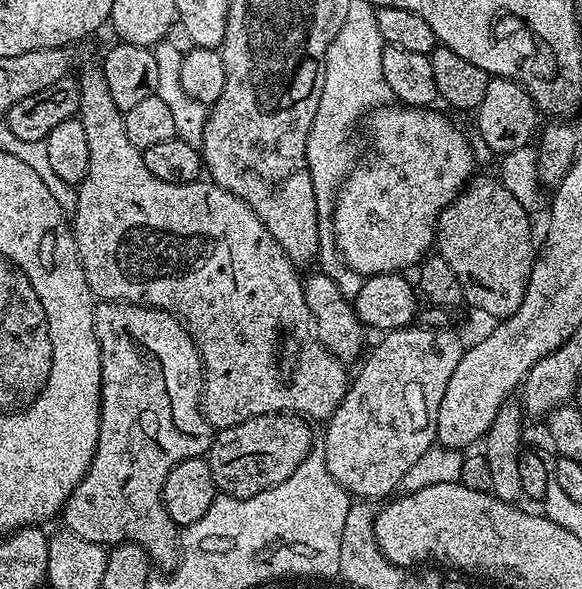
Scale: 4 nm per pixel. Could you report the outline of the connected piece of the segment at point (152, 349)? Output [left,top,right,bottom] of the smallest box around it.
[62,300,214,568]

